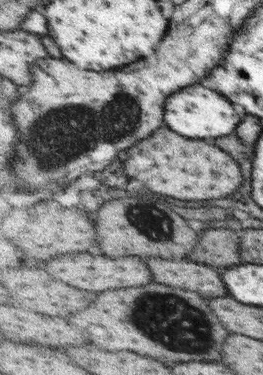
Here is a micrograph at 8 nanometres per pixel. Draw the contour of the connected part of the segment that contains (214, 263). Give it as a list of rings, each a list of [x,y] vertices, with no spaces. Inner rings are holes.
[[[235,227],[233,229],[205,229],[202,230],[202,235],[196,243],[196,249],[190,251],[189,260],[219,269],[241,265],[246,262],[242,260],[241,246],[242,236]]]

